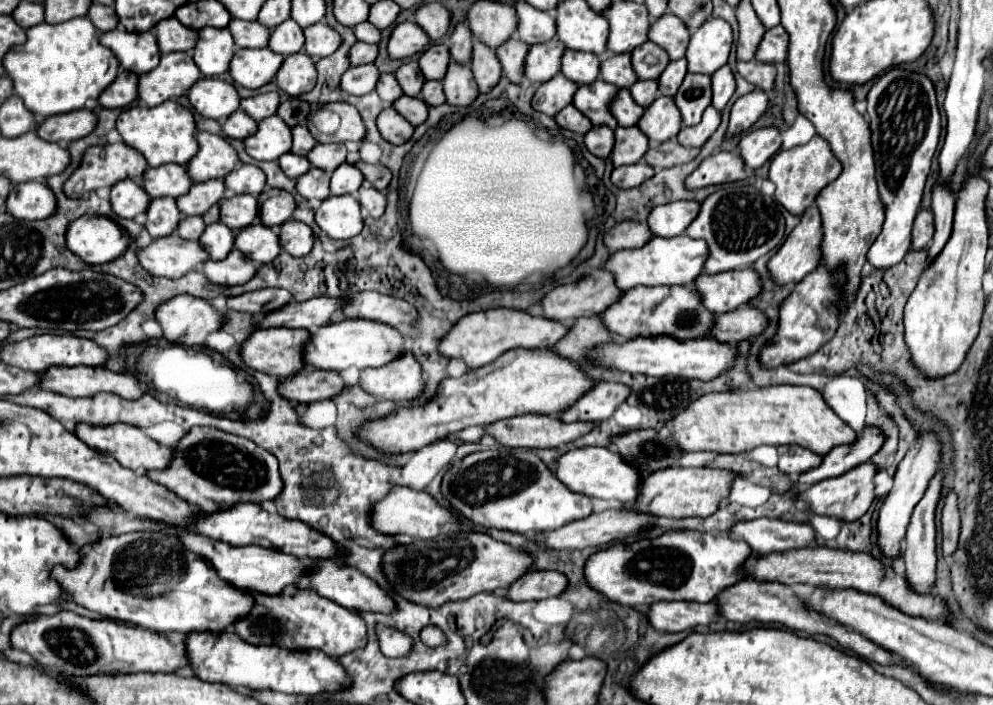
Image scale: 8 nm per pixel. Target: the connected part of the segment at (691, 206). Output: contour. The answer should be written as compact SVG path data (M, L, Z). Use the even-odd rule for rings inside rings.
M681 200L657 206L647 218L647 226L653 236L679 236L693 222L699 212L699 202Z

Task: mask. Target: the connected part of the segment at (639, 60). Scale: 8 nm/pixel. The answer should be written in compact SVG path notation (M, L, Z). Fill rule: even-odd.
M645 42L643 46L635 48L631 52L631 64L639 80L655 80L669 64L669 56L663 48L659 48L653 42Z

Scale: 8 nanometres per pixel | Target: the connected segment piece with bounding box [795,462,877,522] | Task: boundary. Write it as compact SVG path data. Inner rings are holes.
M871 462L859 464L859 466L855 466L855 470L849 470L843 476L821 480L821 482L813 484L811 488L797 492L795 500L807 504L809 512L815 514L815 516L831 516L831 518L837 518L841 522L855 522L857 518L861 518L867 512L867 508L871 506L871 502L875 498L875 492L873 492L873 488L875 488L873 486L875 472L877 470L875 470L875 466Z

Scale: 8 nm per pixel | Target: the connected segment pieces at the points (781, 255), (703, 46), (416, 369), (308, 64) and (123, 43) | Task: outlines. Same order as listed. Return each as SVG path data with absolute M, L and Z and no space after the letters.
M809 206L801 222L785 238L783 246L769 260L767 270L777 286L797 284L807 274L819 266L819 242L821 242L821 222L819 210Z
M709 18L697 32L691 34L687 46L687 70L693 74L713 74L727 64L733 42L731 26L721 18Z
M407 350L403 358L395 358L395 362L389 362L387 366L367 368L359 376L359 386L365 392L393 402L417 398L423 390L423 384L421 366L411 350Z
M305 52L291 54L283 60L283 66L275 74L275 82L287 96L301 96L313 90L317 80L315 64Z
M115 28L99 34L99 42L115 54L121 68L133 74L149 72L159 64L159 48L153 32L127 32Z

